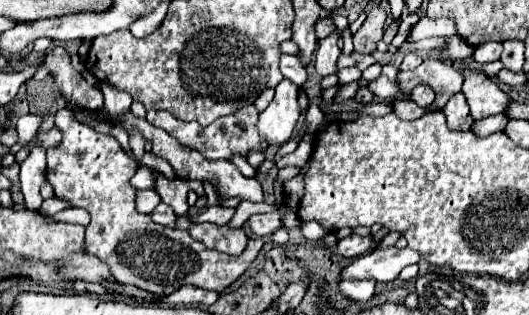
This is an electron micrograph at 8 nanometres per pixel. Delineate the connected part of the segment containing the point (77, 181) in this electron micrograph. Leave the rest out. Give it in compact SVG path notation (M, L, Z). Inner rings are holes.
M72 108L56 112L56 128L62 134L62 142L48 150L46 180L54 186L54 194L60 200L88 210L92 220L86 228L84 250L106 262L114 280L154 294L172 294L184 284L222 292L248 268L264 246L264 238L250 238L240 256L230 256L206 248L190 238L188 232L158 226L150 220L150 214L136 210L134 200L138 190L130 184L130 178L138 164L122 150L116 138L78 122Z

